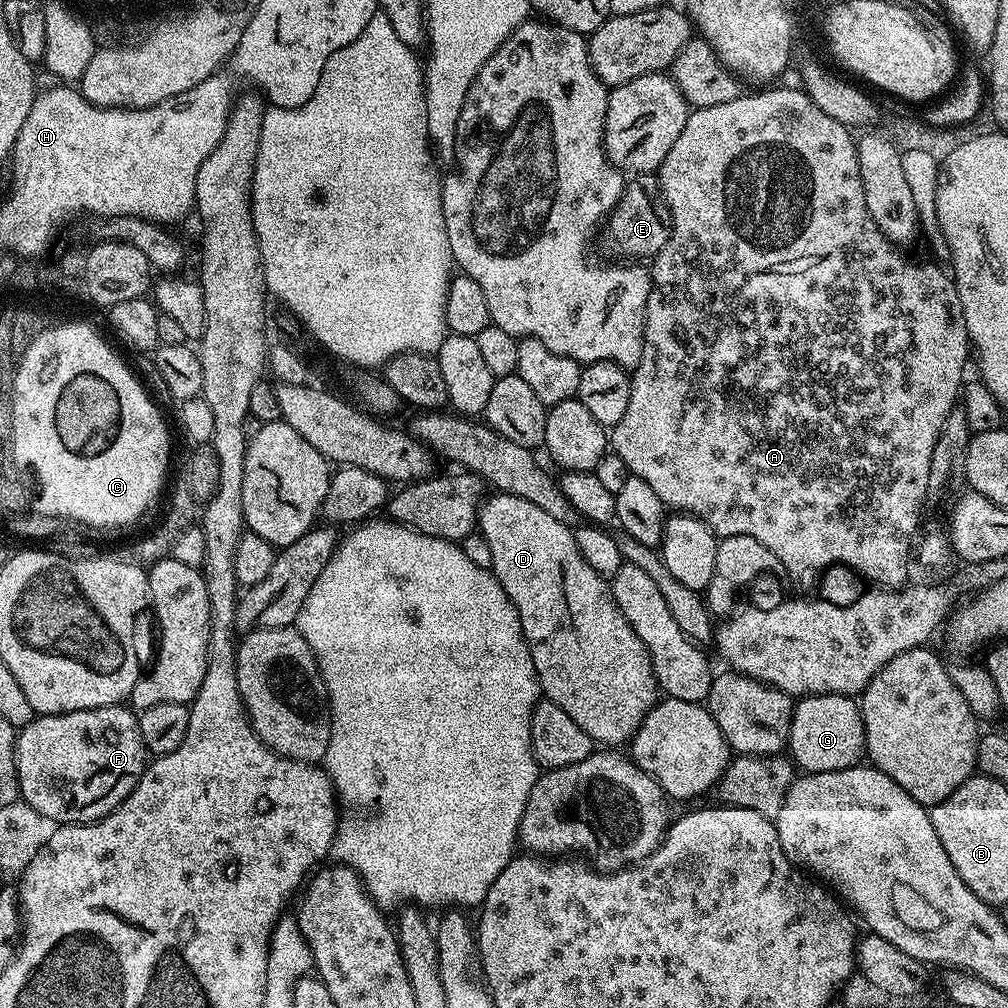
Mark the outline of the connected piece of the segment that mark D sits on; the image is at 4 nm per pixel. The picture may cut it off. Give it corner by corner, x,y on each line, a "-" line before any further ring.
505,492
490,496
481,503
478,513
478,531
484,535
486,542
490,542
490,554
492,555
490,571
492,575
496,577
502,590
506,590
510,602
518,610
518,618
522,622
522,630
524,631
524,641
528,643
530,658
534,662
534,670
540,683
541,693
547,699
553,700
558,706
562,706
562,710
566,710
566,714
570,714
570,718
574,718
574,722
578,722
578,726
582,726
582,730
586,730
586,734
597,745
620,746
623,740
624,743
631,741
632,735
638,730
638,726
644,721
646,714
658,702
658,685
654,666
650,662
650,654
646,650
642,638
638,638
638,634
634,634
630,622
626,622
626,618
612,593
611,583
605,577
598,575
590,567
590,562
586,562
586,558
582,558
582,554
578,550
576,533
569,525
558,522
558,518
553,518
551,514
546,514
546,510
534,506
534,502
526,502
526,498
514,498

